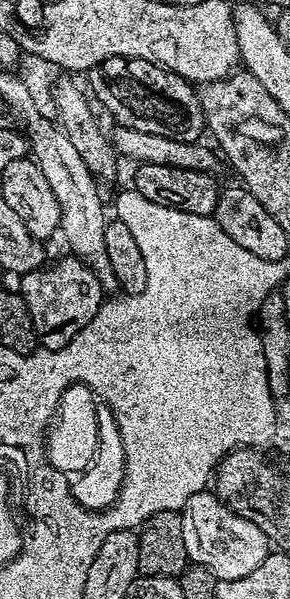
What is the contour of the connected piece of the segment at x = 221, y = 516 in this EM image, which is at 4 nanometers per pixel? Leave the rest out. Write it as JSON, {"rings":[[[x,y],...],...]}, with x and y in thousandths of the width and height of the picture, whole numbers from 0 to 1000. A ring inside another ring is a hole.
{"rings":[[[731,818],[672,823],[672,830],[645,836],[617,858],[631,870],[631,910],[645,910],[655,942],[707,945],[752,970],[852,963],[866,950],[890,947],[893,937],[934,925],[934,908],[907,883],[893,883],[893,876],[879,876],[852,863],[810,856]]]}

